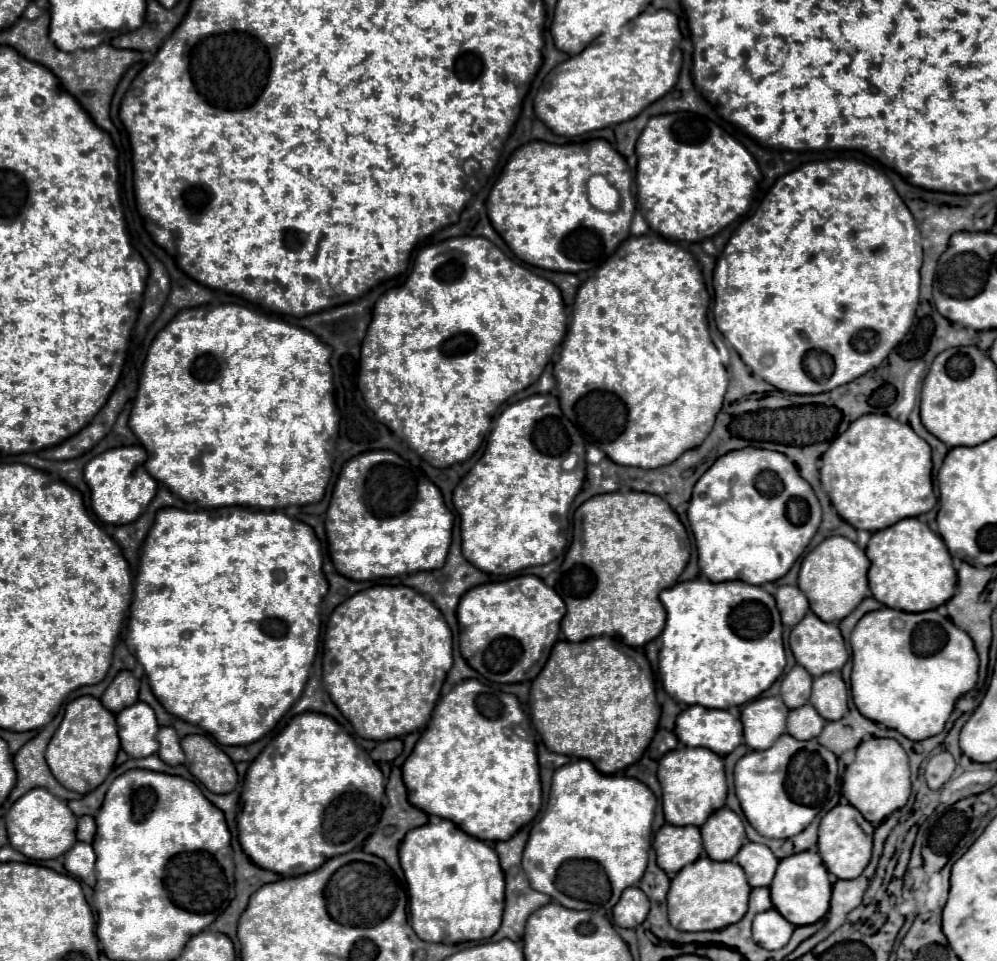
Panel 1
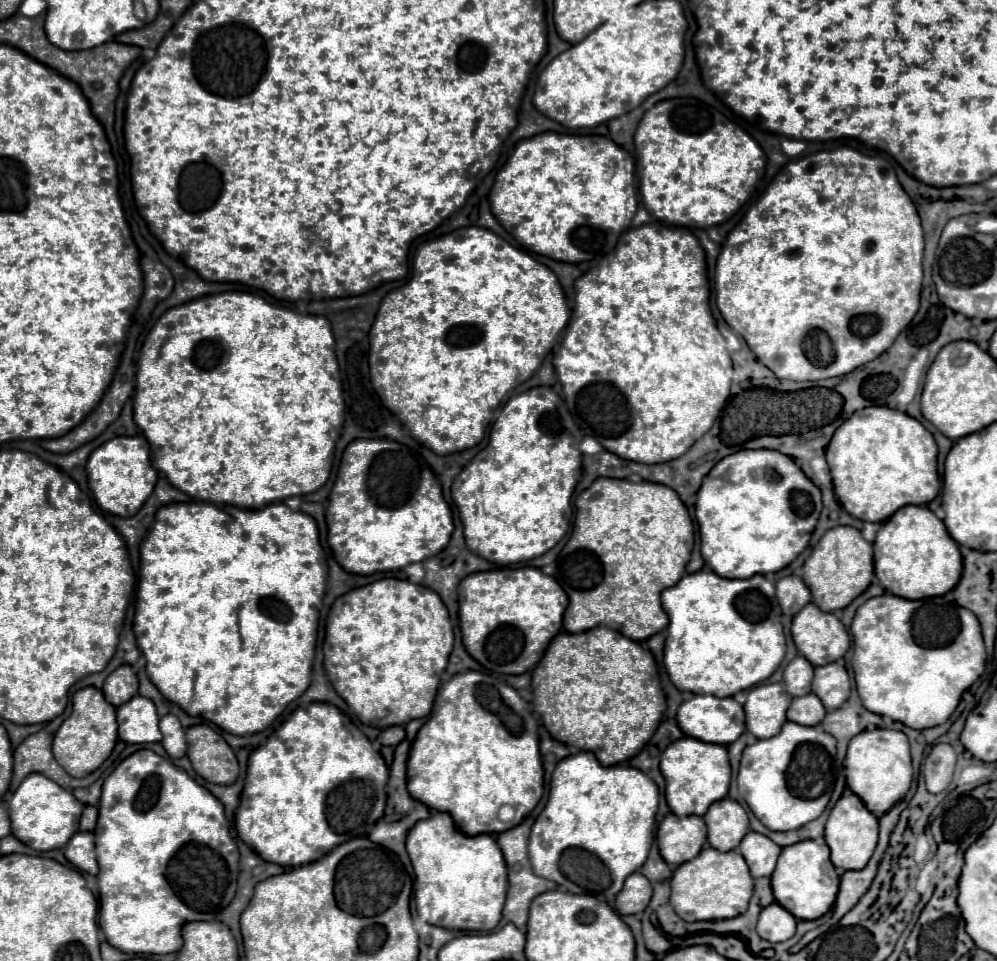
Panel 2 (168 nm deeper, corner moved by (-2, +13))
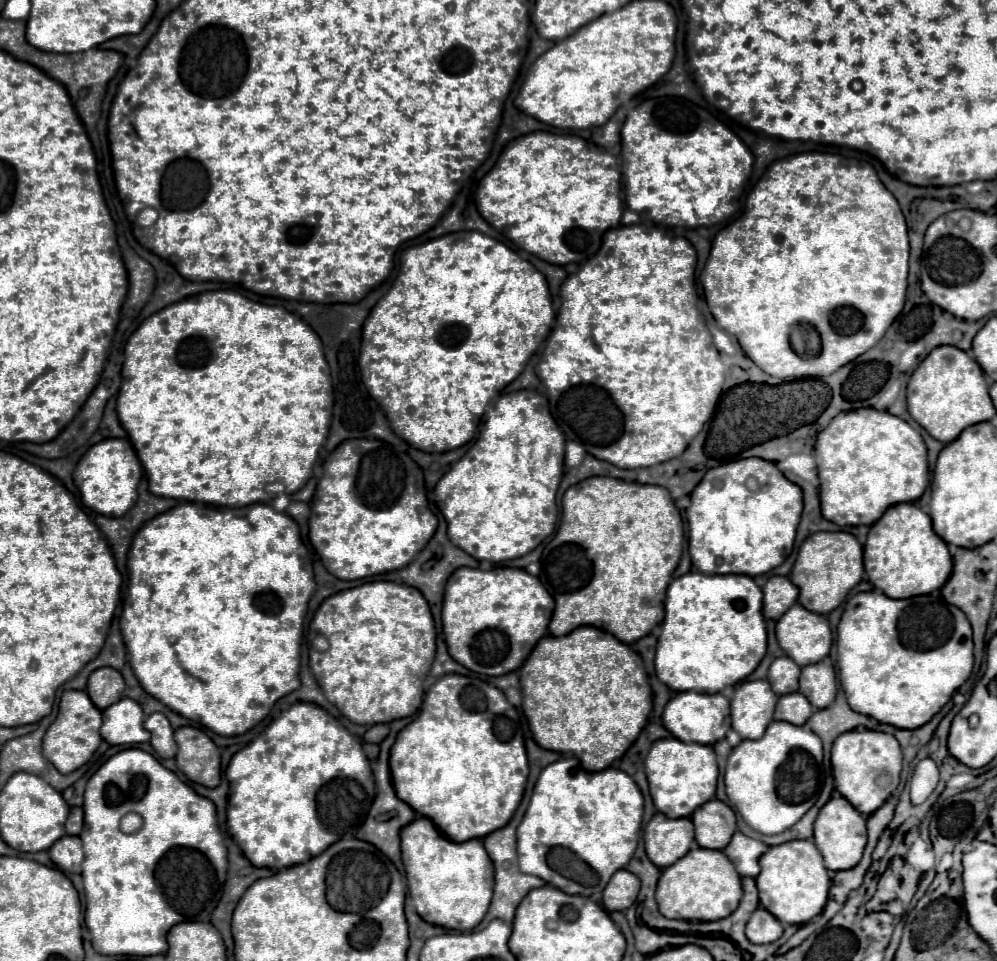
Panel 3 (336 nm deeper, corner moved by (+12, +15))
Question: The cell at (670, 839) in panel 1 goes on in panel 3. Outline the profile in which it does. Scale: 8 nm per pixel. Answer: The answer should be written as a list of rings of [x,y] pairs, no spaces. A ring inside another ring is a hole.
[[[654,814],[654,818],[644,828],[644,844],[648,858],[658,868],[672,866],[682,858],[694,840],[694,824],[690,818],[666,818],[664,814]]]

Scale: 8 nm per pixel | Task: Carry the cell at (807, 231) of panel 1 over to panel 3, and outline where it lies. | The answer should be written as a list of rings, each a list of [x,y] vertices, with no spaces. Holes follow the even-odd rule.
[[[808,152],[782,158],[768,168],[750,192],[744,214],[716,234],[700,282],[718,326],[736,336],[746,356],[766,374],[782,380],[824,378],[878,344],[902,312],[909,251],[902,210],[868,162]],[[798,322],[812,324],[820,334],[818,356],[800,356],[792,350],[790,332]]]

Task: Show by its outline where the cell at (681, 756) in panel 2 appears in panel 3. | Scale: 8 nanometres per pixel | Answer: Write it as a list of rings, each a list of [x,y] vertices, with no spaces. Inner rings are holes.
[[[676,738],[656,740],[644,760],[654,806],[668,818],[688,818],[700,804],[714,798],[718,782],[718,764],[712,746],[686,744]]]

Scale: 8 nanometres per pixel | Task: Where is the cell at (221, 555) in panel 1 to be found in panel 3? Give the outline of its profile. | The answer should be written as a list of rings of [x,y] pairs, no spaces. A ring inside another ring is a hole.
[[[188,502],[176,508],[170,508],[168,512],[158,514],[138,530],[128,554],[128,570],[130,570],[130,580],[128,580],[128,592],[122,606],[120,630],[128,650],[130,666],[136,678],[140,680],[142,688],[150,696],[166,704],[170,710],[178,712],[188,720],[202,724],[204,728],[220,736],[238,736],[254,728],[262,718],[266,718],[270,708],[276,704],[276,700],[280,700],[282,696],[290,694],[300,686],[300,678],[298,678],[300,640],[302,640],[308,600],[316,588],[316,582],[314,582],[314,570],[308,558],[308,550],[300,540],[298,524],[288,514],[276,512],[268,504],[250,504],[244,508],[220,508],[220,506]]]

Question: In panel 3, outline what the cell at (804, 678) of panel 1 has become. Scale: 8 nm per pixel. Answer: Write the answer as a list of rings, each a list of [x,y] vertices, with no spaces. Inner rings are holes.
[[[780,656],[770,664],[768,682],[772,684],[772,690],[778,696],[796,692],[798,690],[798,678],[800,678],[800,666],[794,664],[788,656]]]

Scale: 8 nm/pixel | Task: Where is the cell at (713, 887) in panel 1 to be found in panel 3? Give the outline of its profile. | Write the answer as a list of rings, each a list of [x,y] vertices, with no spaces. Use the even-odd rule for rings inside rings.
[[[694,848],[676,864],[662,870],[656,890],[656,902],[666,918],[712,922],[730,916],[742,898],[740,874],[720,850]]]

